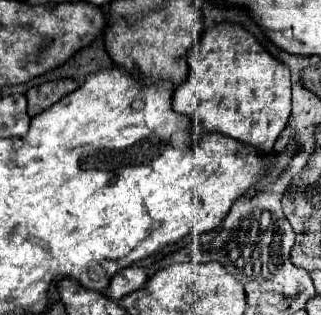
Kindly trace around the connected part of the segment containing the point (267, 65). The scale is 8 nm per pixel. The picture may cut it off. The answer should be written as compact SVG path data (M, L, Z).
M219 24L205 30L197 56L189 56L189 78L173 92L171 106L187 114L201 130L225 134L255 146L261 154L273 150L291 114L291 74L241 26Z

